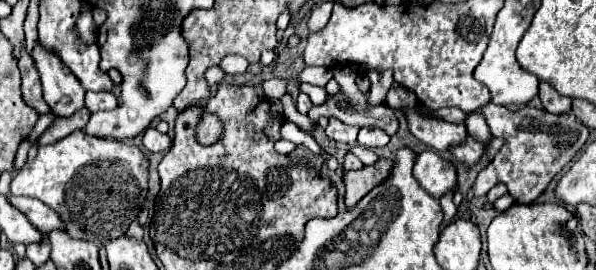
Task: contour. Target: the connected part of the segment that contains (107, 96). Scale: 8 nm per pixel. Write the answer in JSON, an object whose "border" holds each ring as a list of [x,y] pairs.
{"border":[[[87,91],[85,93],[85,107],[91,113],[109,111],[109,109],[115,109],[117,105],[119,103],[117,103],[117,97],[113,93],[95,93],[95,91]]]}

